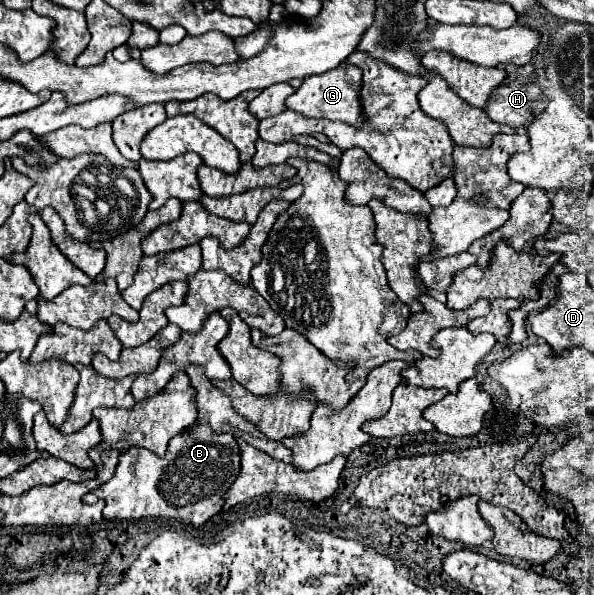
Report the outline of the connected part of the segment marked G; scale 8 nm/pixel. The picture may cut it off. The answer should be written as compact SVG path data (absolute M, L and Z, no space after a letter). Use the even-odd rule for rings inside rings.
M343 62L341 66L325 74L303 78L303 84L285 100L285 106L307 118L327 118L327 120L347 122L351 126L361 126L363 116L361 116L359 90L361 90L361 70L357 66Z

